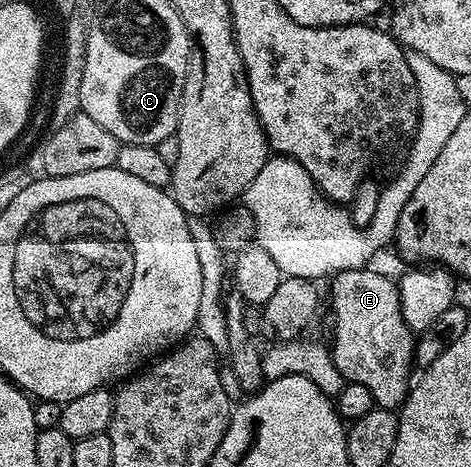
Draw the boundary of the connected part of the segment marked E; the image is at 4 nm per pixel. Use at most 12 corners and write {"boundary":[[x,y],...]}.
{"boundary":[[331,279],[330,351],[345,382],[396,412],[416,338],[397,283]]}

